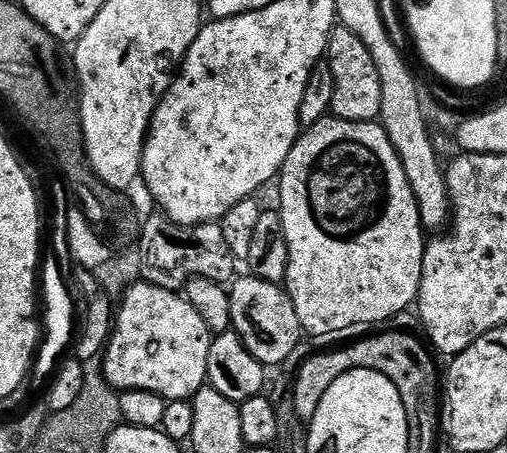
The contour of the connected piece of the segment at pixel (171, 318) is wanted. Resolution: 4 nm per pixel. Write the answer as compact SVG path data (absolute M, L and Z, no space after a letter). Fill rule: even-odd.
M142 279L134 282L117 305L110 340L102 354L105 379L117 391L137 390L153 392L167 401L185 401L194 398L197 390L207 385L209 347L212 334L205 327L205 319L187 302L186 296L171 289L150 285Z

